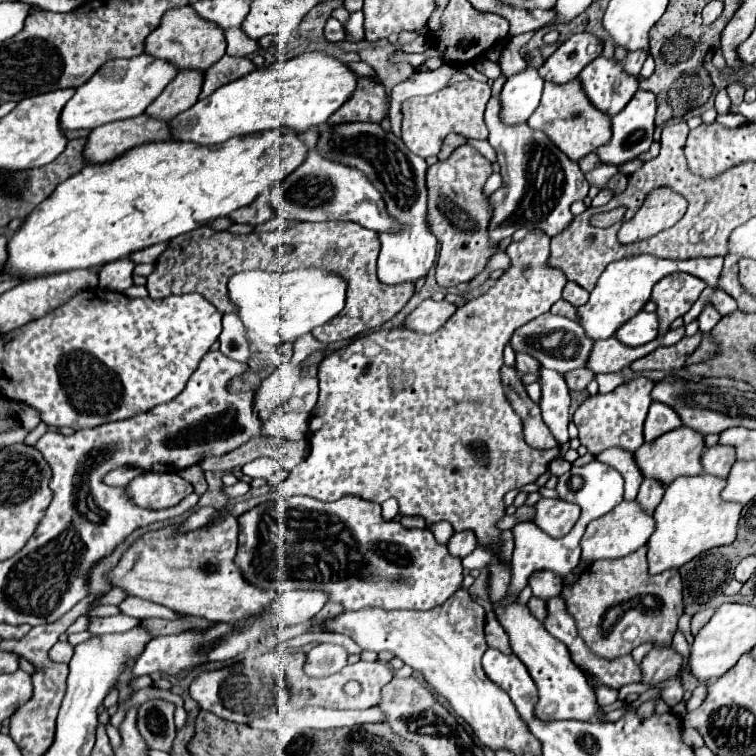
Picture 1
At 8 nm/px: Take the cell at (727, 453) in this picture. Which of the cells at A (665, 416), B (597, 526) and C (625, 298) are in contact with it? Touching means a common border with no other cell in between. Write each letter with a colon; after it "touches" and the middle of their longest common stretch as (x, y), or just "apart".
A: apart
B: apart
C: apart

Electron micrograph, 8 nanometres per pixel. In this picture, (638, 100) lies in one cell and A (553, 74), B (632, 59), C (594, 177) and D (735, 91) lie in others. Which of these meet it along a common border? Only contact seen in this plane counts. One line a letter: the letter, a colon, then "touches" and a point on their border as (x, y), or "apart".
A: apart
B: apart
C: touches (609, 164)
D: apart

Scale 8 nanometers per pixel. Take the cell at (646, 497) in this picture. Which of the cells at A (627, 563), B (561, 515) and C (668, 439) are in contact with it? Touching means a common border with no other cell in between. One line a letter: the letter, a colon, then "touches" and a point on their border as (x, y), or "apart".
A: apart
B: apart
C: touches (656, 480)

